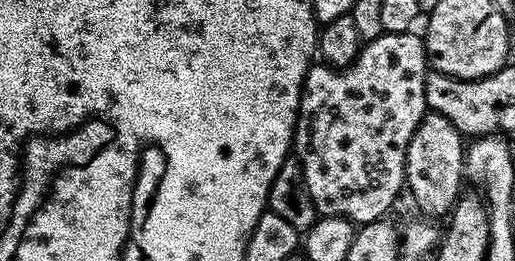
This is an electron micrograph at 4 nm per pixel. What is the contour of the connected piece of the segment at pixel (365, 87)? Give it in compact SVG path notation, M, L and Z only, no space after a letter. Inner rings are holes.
M414 33L379 34L374 41L363 43L357 58L344 69L327 64L308 67L300 90L292 145L294 157L302 164L306 192L314 200L317 215L349 218L354 224L379 222L395 204L400 190L402 194L405 189L406 152L418 124L429 113L424 89L430 63L423 37Z

